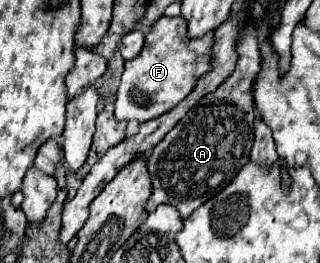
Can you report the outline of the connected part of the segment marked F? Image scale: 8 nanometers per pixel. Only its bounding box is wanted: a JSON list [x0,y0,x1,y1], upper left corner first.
[116,16,214,122]

